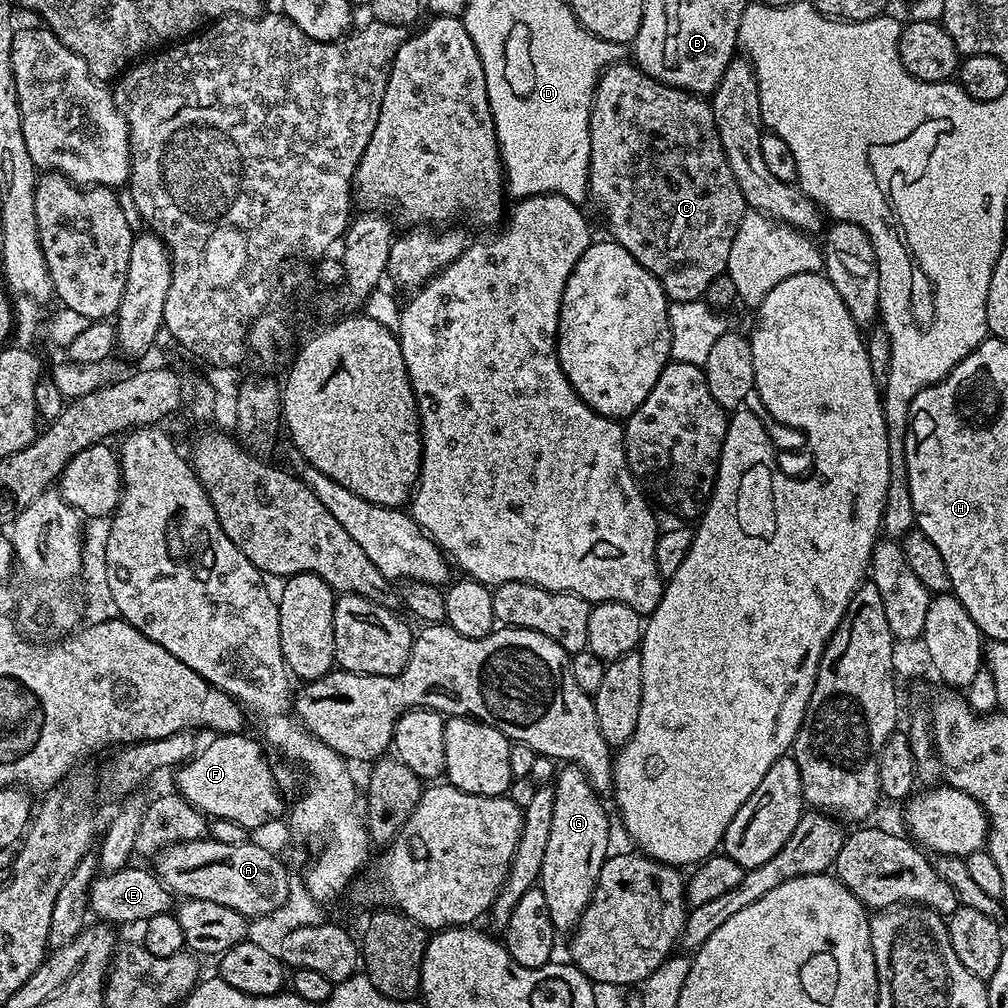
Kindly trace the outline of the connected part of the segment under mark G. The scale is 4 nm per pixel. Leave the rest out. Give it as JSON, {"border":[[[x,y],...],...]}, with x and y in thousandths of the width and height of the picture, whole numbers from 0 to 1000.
{"border":[[[571,759],[557,761],[549,782],[549,815],[546,818],[545,837],[538,851],[534,880],[541,888],[549,921],[553,926],[563,927],[580,905],[591,882],[593,867],[605,847],[605,815],[594,787],[588,784],[580,766]]]}

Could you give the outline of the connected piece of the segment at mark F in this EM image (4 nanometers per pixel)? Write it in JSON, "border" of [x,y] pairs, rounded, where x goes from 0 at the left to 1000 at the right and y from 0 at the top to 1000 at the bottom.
{"border":[[[218,728],[206,739],[199,741],[189,754],[178,759],[175,766],[174,785],[185,792],[197,806],[207,812],[236,815],[236,819],[253,823],[266,817],[278,805],[281,807],[282,794],[278,791],[278,782],[274,779],[274,770],[262,751],[264,742],[257,733],[249,734],[246,728]]]}

